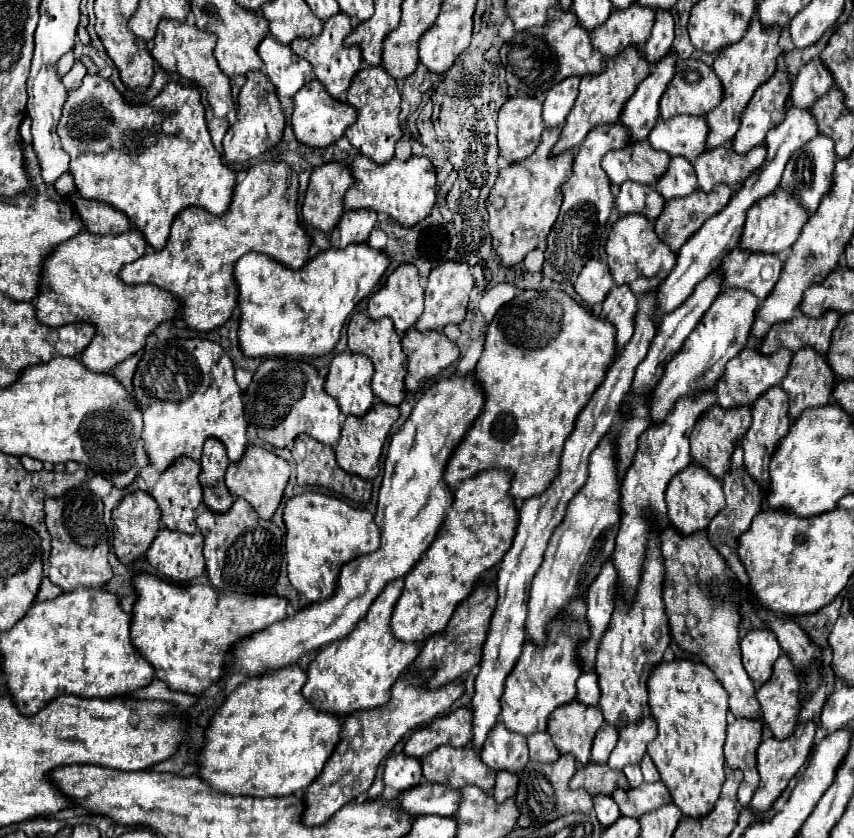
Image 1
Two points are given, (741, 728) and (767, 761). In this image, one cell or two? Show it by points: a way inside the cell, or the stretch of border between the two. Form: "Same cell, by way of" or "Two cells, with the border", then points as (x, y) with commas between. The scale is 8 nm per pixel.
Two cells, with the border (748, 806), (760, 782), (760, 776), (756, 769), (757, 750), (765, 736)

